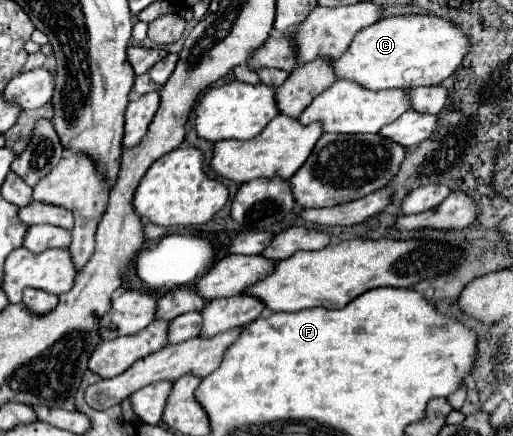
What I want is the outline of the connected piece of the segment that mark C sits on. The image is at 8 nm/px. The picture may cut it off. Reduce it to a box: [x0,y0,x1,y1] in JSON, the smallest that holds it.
[333,16,469,90]

